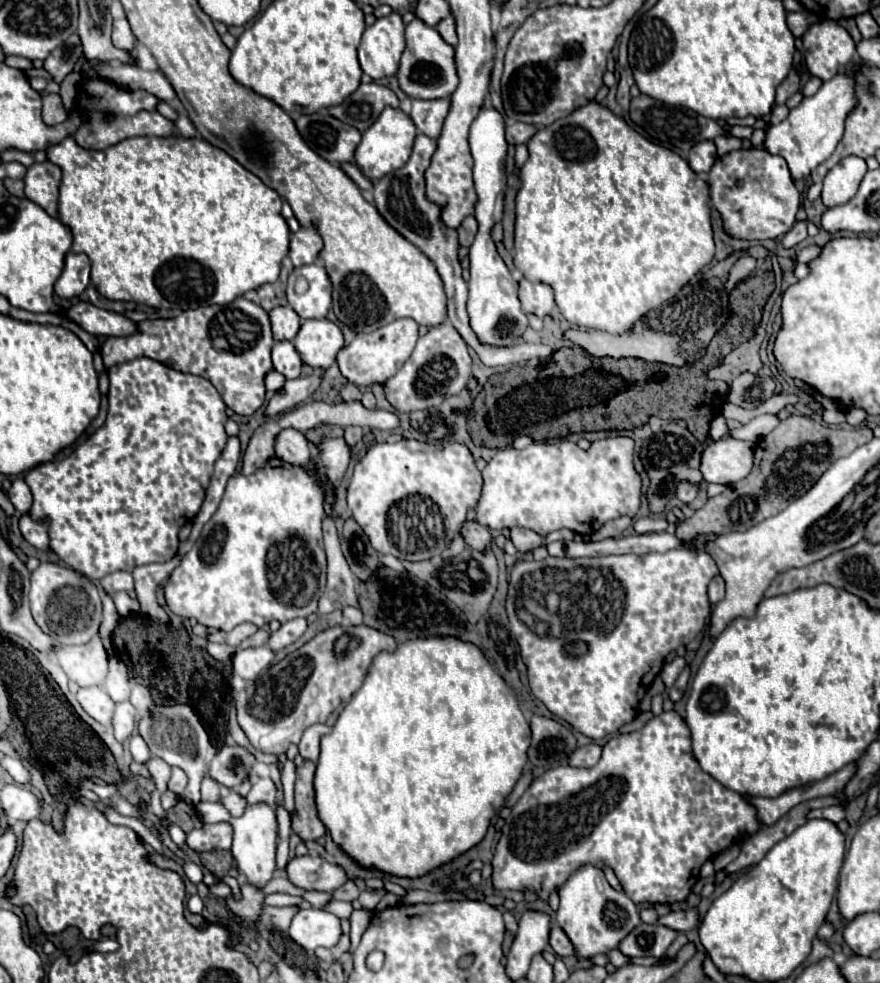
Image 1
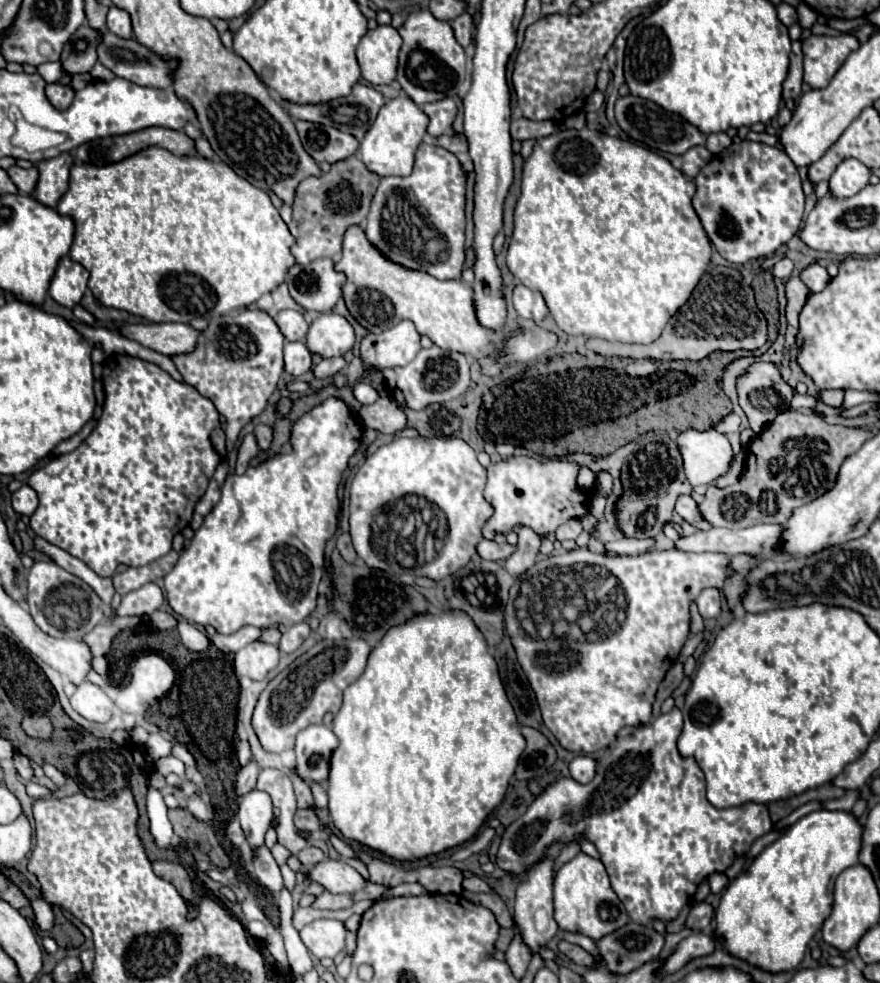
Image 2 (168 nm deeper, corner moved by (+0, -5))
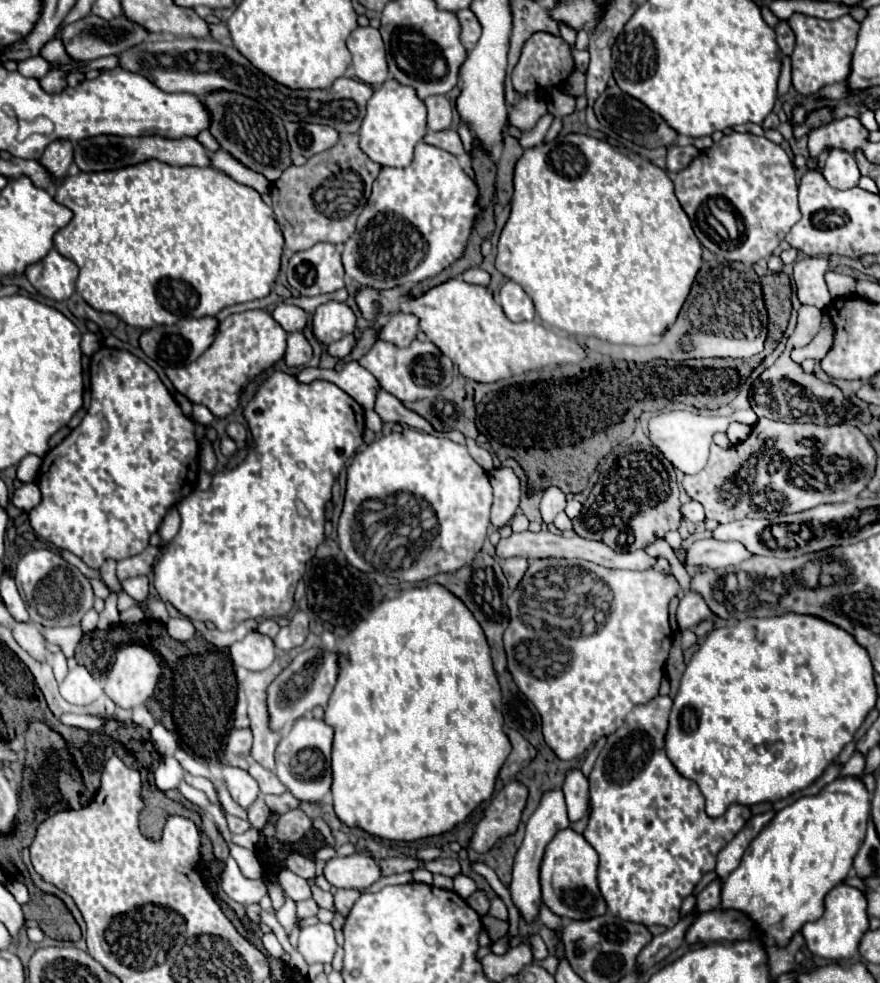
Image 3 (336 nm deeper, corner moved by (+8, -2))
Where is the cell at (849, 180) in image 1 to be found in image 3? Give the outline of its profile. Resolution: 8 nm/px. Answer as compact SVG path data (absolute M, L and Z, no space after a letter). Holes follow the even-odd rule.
M831 150L829 152L829 158L823 168L823 176L833 188L839 188L839 190L855 188L861 178L855 158L851 154L847 154L845 150Z

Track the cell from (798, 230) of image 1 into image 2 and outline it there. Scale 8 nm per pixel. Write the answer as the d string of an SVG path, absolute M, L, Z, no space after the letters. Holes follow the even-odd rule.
M781 259L781 261L777 261L775 267L773 267L773 275L779 277L779 279L787 279L787 277L791 275L791 271L793 271L791 259Z

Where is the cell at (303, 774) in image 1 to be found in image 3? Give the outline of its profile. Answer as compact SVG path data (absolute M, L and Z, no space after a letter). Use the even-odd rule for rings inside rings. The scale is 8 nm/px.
M295 808L295 810L289 810L285 814L279 816L279 822L277 822L277 838L281 842L297 842L305 836L305 832L311 828L311 820L309 816Z

